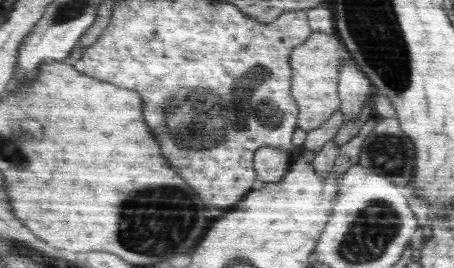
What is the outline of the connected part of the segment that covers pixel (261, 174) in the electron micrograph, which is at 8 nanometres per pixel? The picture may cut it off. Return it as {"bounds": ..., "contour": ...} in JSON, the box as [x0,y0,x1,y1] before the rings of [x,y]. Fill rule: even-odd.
{"bounds":[253,147,289,185],"contour":[[[263,147],[254,154],[253,164],[260,185],[278,183],[289,172],[289,154],[276,148]]]}

